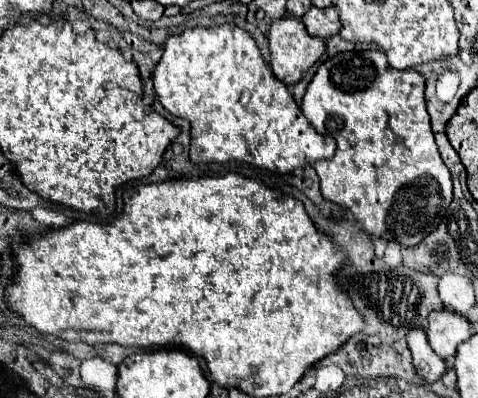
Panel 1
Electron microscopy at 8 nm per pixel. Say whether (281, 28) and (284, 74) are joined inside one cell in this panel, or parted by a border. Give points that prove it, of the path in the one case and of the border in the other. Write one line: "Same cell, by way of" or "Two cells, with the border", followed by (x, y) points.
Same cell, by way of (275, 45), (277, 68)

